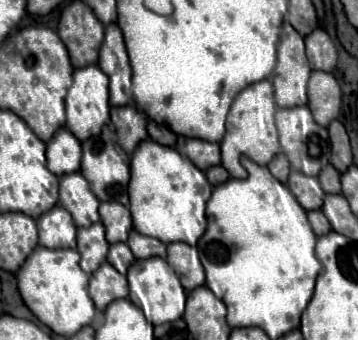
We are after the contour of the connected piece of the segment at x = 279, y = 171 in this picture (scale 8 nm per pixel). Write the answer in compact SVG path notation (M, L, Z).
M278 153L278 155L268 163L268 169L270 169L270 173L272 173L280 183L286 183L286 181L288 181L290 163L288 163L288 159L286 159L284 153Z

